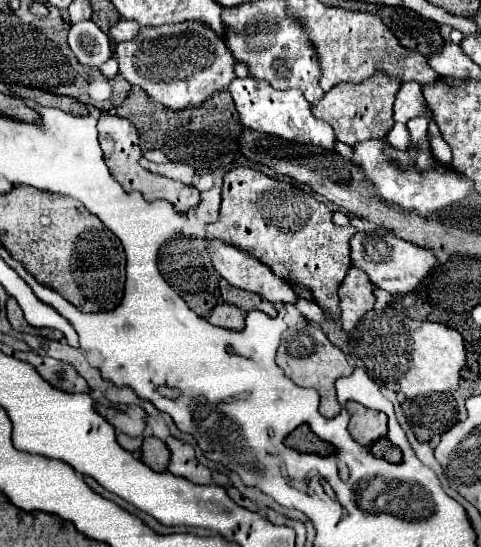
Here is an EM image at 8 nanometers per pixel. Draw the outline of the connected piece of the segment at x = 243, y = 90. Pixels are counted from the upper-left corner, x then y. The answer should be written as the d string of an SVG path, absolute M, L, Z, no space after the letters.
M254 76L248 78L236 78L230 84L230 94L234 98L236 110L240 114L240 122L246 128L258 130L258 132L266 132L266 134L274 134L292 142L302 142L302 144L316 144L322 148L332 148L334 144L334 130L330 128L330 124L326 124L324 120L318 120L312 110L310 104L306 102L304 94L300 90L276 90L270 86L270 82L266 80L258 80Z

